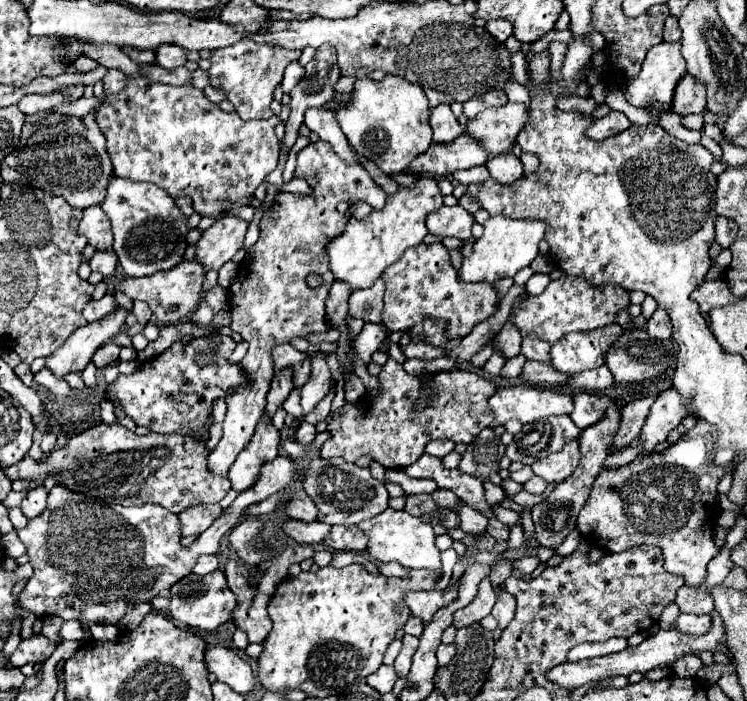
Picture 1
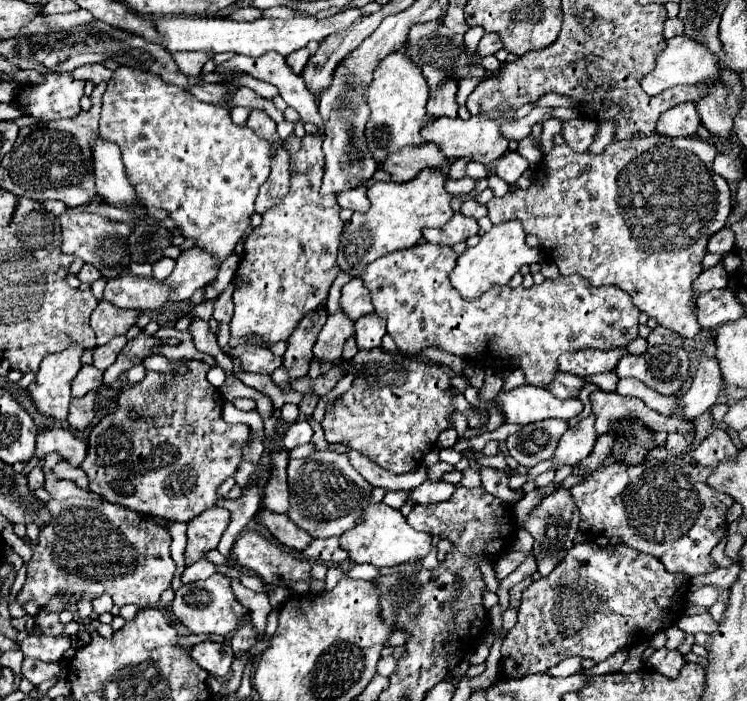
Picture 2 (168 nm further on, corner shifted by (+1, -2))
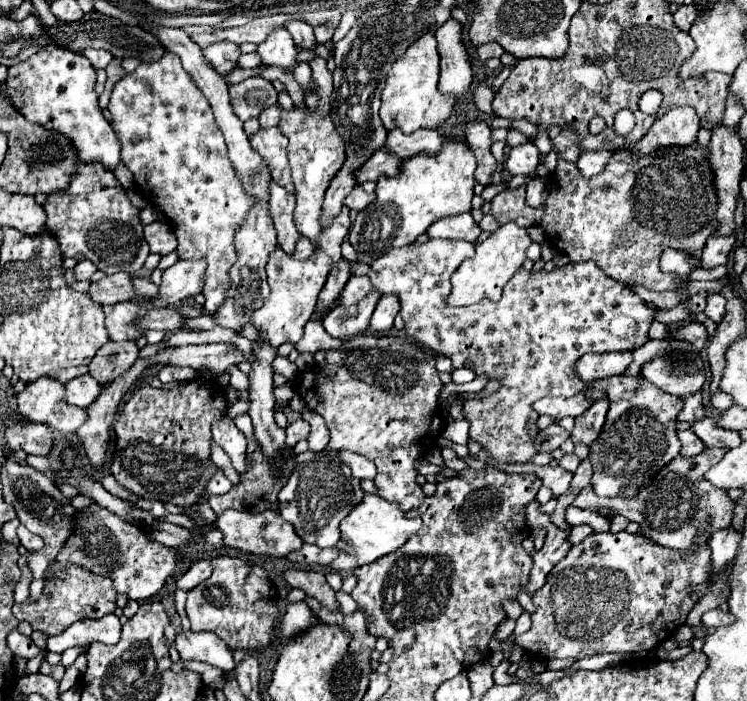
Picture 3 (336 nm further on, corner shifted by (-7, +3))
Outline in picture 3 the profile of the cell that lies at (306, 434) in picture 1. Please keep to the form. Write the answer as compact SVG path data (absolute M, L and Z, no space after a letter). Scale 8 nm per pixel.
M297 419L297 421L293 421L287 429L287 447L295 447L295 443L299 441L299 439L307 439L307 433L309 433L309 423L307 421L303 421L303 419Z

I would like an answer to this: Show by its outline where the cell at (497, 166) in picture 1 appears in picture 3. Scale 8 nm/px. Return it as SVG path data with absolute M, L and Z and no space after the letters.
M523 143L517 145L509 151L505 167L509 169L511 175L529 175L537 169L539 165L539 149L535 143Z

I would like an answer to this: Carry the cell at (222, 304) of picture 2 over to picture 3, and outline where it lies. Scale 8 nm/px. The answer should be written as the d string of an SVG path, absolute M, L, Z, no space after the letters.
M247 325L241 331L243 337L247 337L253 345L253 355L255 361L251 363L251 373L249 373L249 381L251 381L251 391L249 391L249 415L253 419L253 427L255 427L255 439L261 443L263 453L265 455L279 455L285 449L285 429L277 427L273 415L275 415L275 397L273 397L273 369L271 363L277 357L277 351L273 345L269 345L267 341L261 339L261 333L255 325Z

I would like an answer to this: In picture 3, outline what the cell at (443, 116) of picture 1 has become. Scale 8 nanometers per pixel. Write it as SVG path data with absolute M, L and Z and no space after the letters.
M453 17L435 31L441 55L441 93L463 95L471 85L471 63L463 45L463 25Z

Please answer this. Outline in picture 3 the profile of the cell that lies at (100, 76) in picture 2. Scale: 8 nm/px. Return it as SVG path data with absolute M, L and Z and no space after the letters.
M85 49L85 57L91 61L91 65L95 67L95 69L105 69L107 65L109 65L109 61L113 59L113 55L111 53L107 53L107 51L103 51L103 49Z

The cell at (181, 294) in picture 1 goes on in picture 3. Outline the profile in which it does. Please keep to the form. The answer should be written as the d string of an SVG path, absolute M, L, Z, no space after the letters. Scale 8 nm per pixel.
M127 273L105 275L103 279L91 283L87 293L99 305L115 305L117 301L135 299L135 293L133 293L133 287L131 287Z

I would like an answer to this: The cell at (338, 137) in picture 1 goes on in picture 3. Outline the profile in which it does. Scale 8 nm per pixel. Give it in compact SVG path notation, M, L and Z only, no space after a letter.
M285 27L273 29L269 37L261 45L257 45L257 53L261 55L263 65L275 67L291 67L297 59L297 47Z

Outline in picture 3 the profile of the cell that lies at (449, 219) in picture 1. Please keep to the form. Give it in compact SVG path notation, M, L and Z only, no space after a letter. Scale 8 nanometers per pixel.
M461 213L461 215L453 215L453 217L445 217L441 221L435 221L429 229L427 229L429 237L441 237L441 239L463 239L463 241L471 241L475 243L481 235L479 225L473 221L471 213Z

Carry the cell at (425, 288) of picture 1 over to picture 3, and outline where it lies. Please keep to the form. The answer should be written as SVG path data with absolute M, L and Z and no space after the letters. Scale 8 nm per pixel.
M429 239L425 243L411 243L399 249L391 249L381 255L369 271L369 279L383 295L397 293L401 301L401 315L405 319L405 333L421 347L429 347L451 359L453 367L469 367L477 375L497 379L501 387L485 399L471 399L463 403L463 417L471 423L469 439L477 441L483 451L497 463L529 463L537 455L533 445L539 427L539 413L531 407L545 395L573 397L583 391L585 383L577 377L575 363L585 353L605 351L633 351L649 341L649 325L655 319L655 309L649 307L631 287L607 277L593 261L567 263L553 271L527 271L517 269L511 281L503 287L503 297L495 301L479 301L471 307L449 307L445 295L449 295L451 273L468 258L475 255L475 245L467 241Z

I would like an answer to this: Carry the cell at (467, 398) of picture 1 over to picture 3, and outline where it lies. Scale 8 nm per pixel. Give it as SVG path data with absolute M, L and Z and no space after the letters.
M357 335L347 339L339 349L325 351L327 365L317 367L313 371L305 369L297 377L297 393L305 401L307 409L319 413L327 421L327 429L331 433L327 449L331 451L353 451L371 459L377 465L377 475L373 479L377 493L397 503L403 511L409 511L425 499L421 487L415 483L417 471L413 467L415 459L423 455L423 447L433 443L433 439L441 433L443 423L439 415L439 401L437 395L443 387L439 379L439 371L435 369L435 359L431 353L417 349L407 337L399 335Z

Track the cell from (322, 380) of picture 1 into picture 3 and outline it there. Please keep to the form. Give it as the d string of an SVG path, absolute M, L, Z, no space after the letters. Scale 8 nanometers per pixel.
M373 289L367 297L363 297L355 305L333 307L327 313L327 317L323 319L325 331L329 335L335 335L335 337L343 339L343 341L347 337L357 335L357 333L365 333L365 329L369 327L369 319L373 315L373 309L375 309L379 299L381 299L381 293L377 289Z

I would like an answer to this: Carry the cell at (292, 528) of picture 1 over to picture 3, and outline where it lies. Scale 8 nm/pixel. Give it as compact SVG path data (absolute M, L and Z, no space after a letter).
M225 511L223 515L217 517L217 529L223 531L225 543L229 547L247 551L247 553L255 553L255 555L273 555L273 557L285 557L291 551L297 551L303 541L301 537L295 533L293 525L287 523L279 513L273 511L265 511L265 513L243 513L243 511Z

